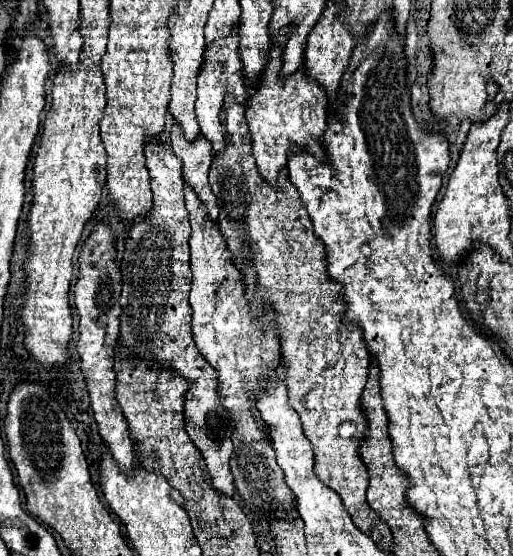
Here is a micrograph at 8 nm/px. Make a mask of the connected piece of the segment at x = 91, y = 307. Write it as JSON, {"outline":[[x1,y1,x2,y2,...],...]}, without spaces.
{"outline":[[97,225,91,233,91,237,83,243,83,251,79,255,79,279,75,285,75,305,79,311,79,341,77,351,81,357,81,369,85,373,87,391,91,397,91,407,95,411,95,421,99,423,99,435,107,449,111,451,113,459,117,461,119,469,125,475,131,475,131,469,135,465,135,453,133,443,127,431,127,419,123,417,123,411,115,397,115,347,117,347,117,335,119,335,119,295,121,295,121,273,117,267,117,253,113,245,113,235,107,225]]}

